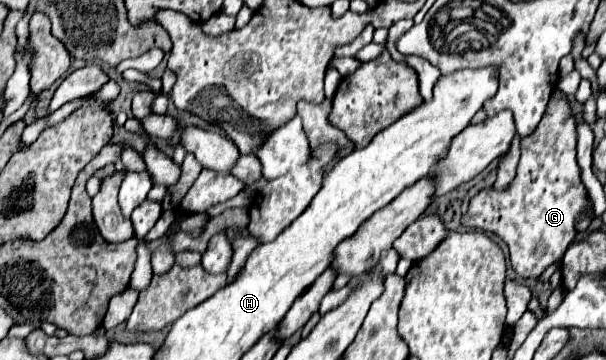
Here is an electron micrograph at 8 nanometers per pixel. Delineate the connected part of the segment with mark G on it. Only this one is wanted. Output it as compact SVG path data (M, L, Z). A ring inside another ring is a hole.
M555 89L547 115L529 137L521 139L521 159L513 183L505 191L483 189L471 203L461 223L471 229L491 231L509 247L515 273L523 279L539 277L549 265L563 257L575 239L575 219L589 207L589 195L581 183L577 165L577 123L567 97Z

